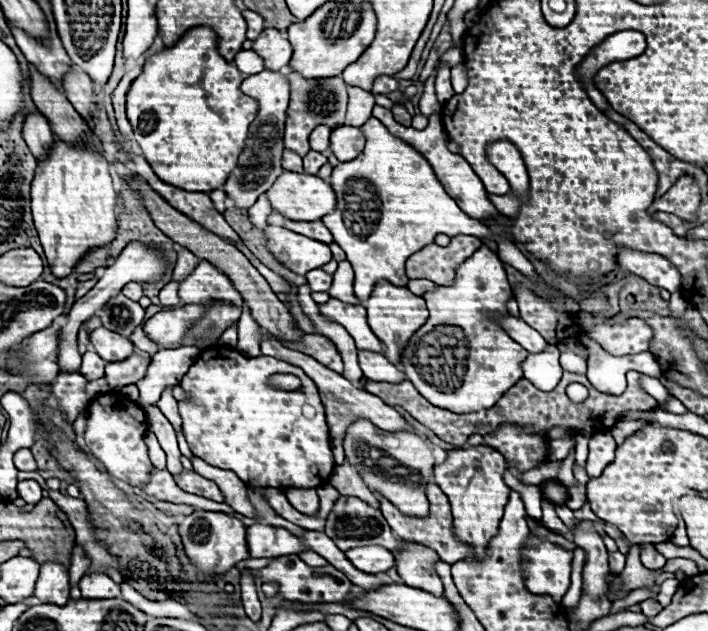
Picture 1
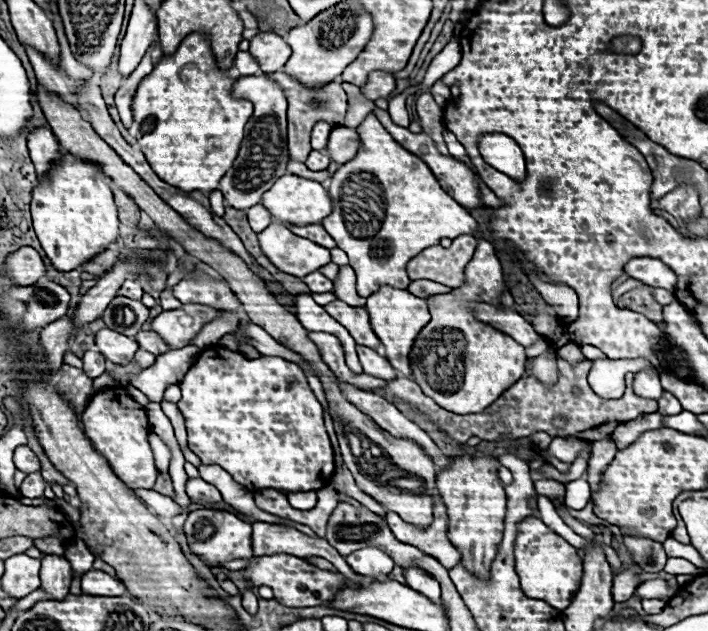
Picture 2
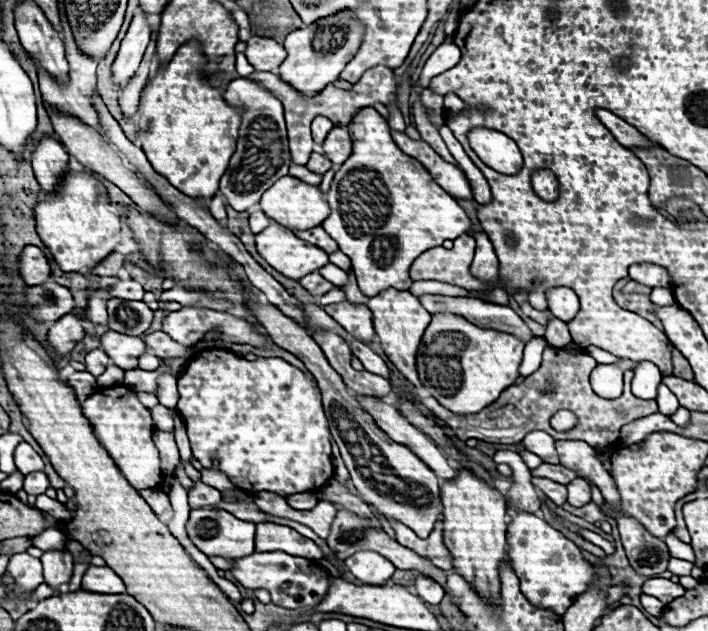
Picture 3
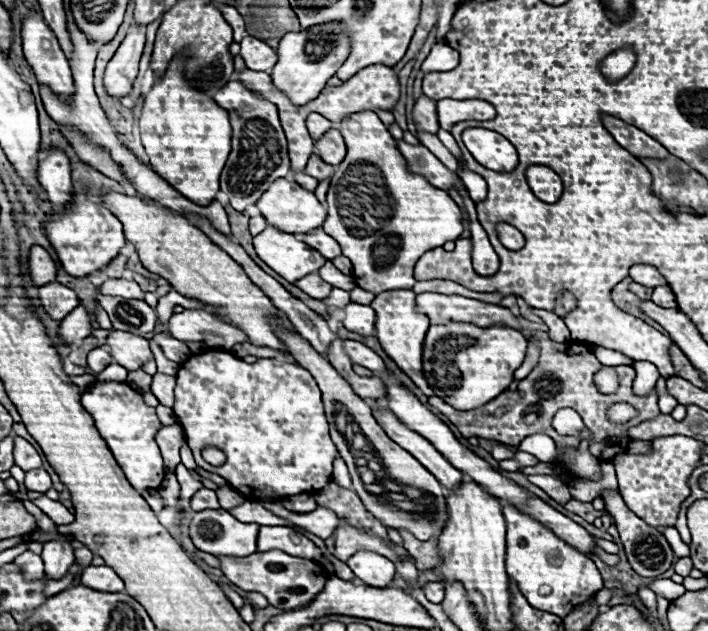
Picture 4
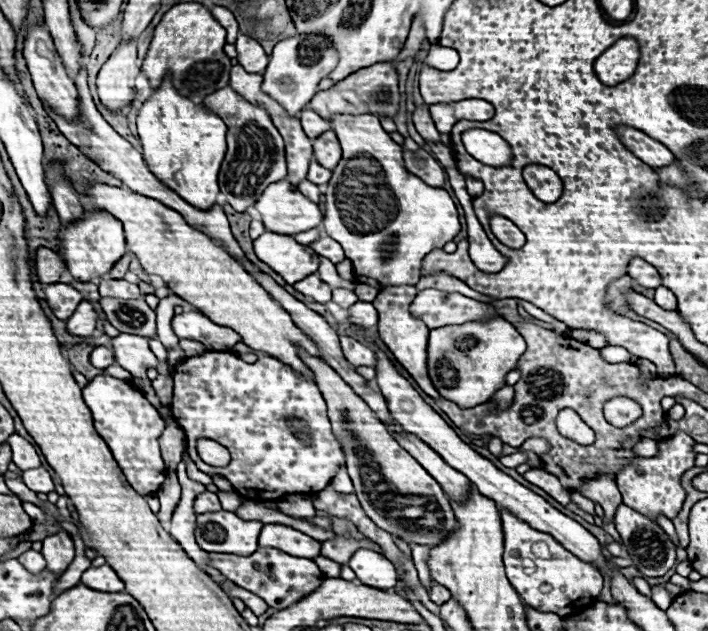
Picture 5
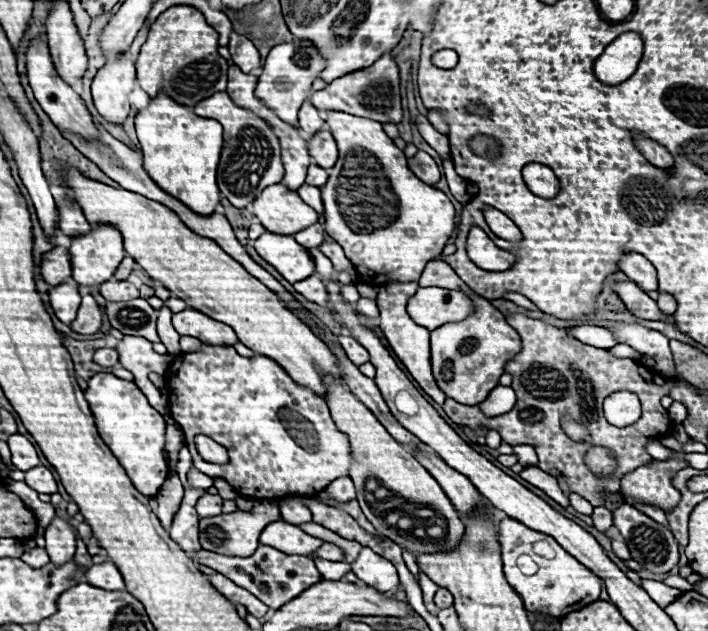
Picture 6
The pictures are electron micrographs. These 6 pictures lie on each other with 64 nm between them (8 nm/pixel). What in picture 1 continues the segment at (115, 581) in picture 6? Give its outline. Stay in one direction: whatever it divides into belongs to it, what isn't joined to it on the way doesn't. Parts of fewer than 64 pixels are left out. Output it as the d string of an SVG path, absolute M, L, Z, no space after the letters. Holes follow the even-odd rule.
M106 574L96 576L84 576L80 580L80 592L86 600L106 600L106 598L118 598L120 596L120 584L116 584Z

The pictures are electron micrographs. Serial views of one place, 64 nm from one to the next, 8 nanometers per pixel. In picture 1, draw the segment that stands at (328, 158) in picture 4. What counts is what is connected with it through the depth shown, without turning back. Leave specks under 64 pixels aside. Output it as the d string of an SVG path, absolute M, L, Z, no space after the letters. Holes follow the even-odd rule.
M340 126L332 130L330 150L340 162L348 162L348 160L354 160L364 150L364 142L366 138L360 132L360 128Z

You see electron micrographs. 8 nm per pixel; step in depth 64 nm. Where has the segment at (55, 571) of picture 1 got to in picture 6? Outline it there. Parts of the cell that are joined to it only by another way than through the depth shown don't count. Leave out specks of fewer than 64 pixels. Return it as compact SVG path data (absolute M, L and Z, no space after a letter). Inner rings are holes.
M54 518L52 524L46 528L46 552L50 556L50 562L60 566L74 558L76 552L76 538L70 528L70 524L62 518Z

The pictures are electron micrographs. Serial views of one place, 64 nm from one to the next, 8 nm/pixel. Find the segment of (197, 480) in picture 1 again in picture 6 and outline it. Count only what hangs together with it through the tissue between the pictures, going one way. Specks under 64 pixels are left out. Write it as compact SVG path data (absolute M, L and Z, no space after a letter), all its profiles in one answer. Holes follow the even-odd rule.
M208 492L200 496L196 502L198 516L214 516L216 512L220 512L220 506L222 506L222 498L218 494L208 494Z

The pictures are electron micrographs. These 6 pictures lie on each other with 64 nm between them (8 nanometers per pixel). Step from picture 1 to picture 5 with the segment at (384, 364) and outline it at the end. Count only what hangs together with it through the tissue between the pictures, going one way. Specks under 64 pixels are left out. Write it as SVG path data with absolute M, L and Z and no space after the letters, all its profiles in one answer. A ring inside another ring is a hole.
M340 336L340 346L342 346L346 360L352 366L372 366L372 368L376 368L378 358L366 344L360 344L358 340L348 338L348 336Z

